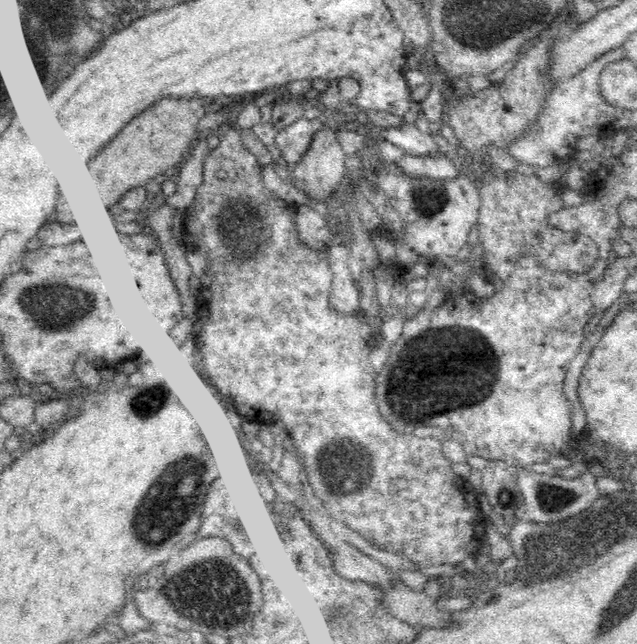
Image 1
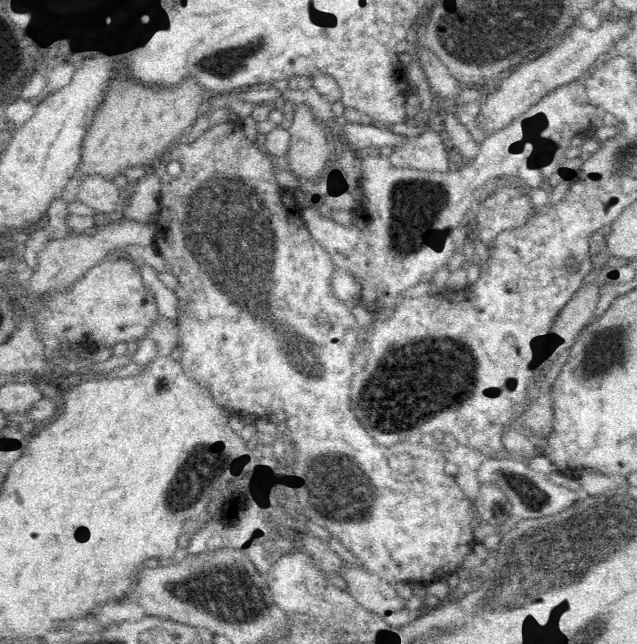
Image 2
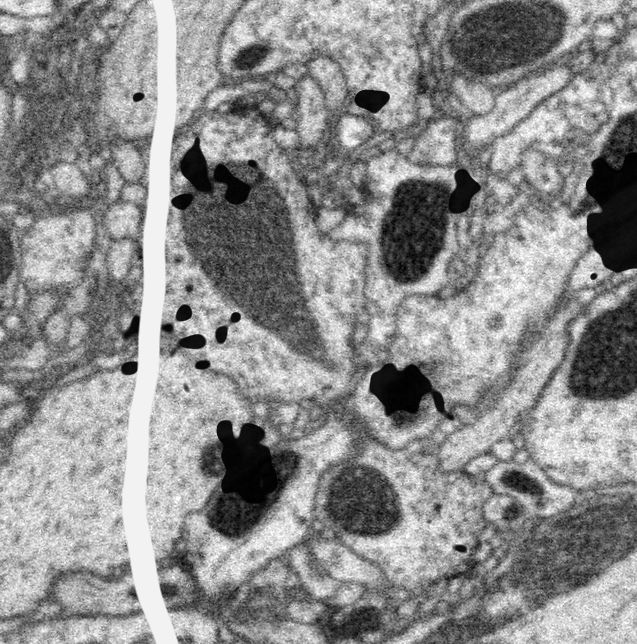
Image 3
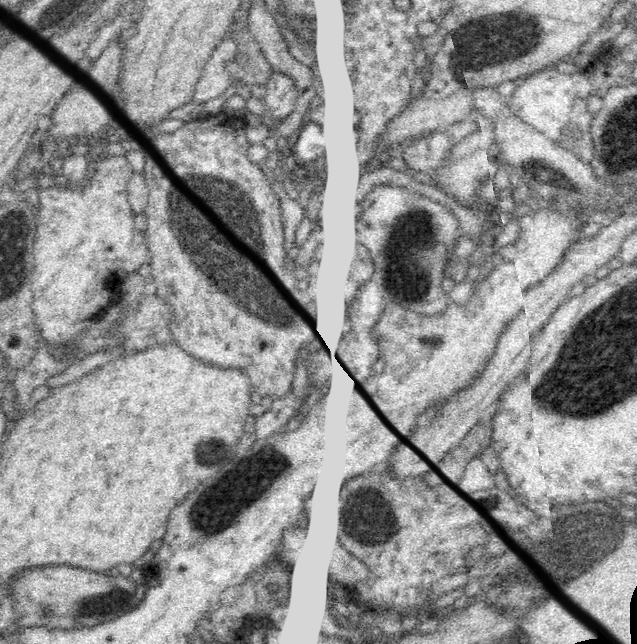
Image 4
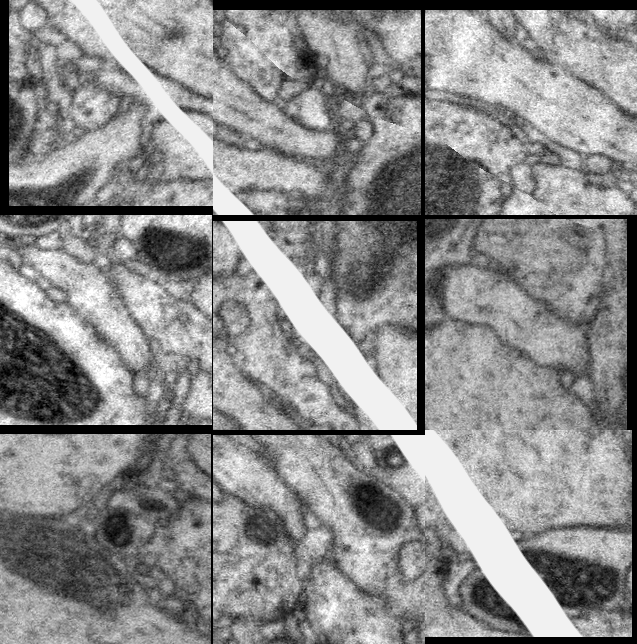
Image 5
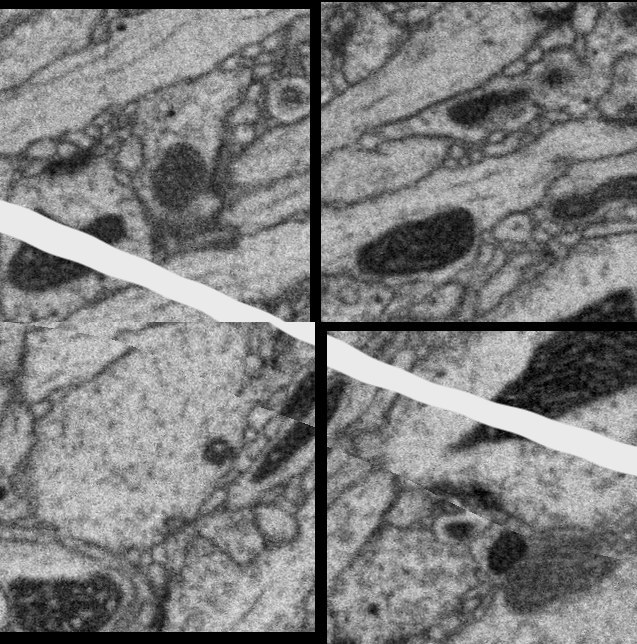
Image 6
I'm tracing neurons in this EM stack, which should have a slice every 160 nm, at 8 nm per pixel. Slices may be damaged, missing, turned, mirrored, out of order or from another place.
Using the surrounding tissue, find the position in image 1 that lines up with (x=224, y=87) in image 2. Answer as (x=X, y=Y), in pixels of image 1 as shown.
(x=238, y=80)

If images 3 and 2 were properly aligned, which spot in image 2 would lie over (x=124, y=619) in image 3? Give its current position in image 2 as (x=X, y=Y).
(x=137, y=619)

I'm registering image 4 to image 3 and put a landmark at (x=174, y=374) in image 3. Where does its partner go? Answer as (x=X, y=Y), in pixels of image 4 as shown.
(x=165, y=374)

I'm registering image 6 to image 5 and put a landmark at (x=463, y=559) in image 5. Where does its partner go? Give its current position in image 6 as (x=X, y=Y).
(x=140, y=564)

